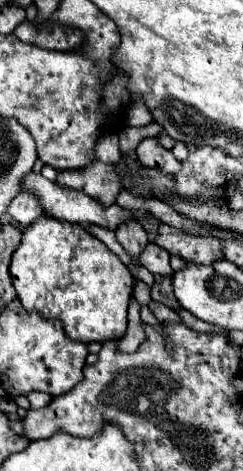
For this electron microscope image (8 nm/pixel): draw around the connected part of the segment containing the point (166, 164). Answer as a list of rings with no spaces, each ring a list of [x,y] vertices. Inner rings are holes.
[[[145,138],[137,146],[135,152],[137,152],[137,160],[143,166],[159,168],[161,172],[177,172],[177,168],[179,168],[179,160],[171,154],[171,150],[161,148],[155,138]]]

